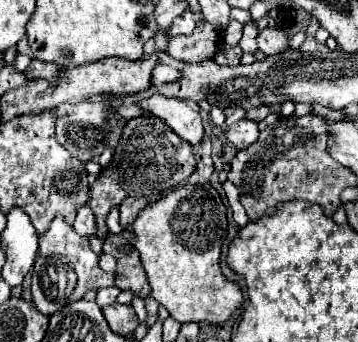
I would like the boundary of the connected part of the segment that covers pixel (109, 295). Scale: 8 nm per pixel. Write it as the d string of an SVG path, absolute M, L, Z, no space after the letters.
M116 287L100 289L100 291L98 291L98 295L96 295L96 303L98 303L100 307L112 305L112 303L116 303L116 297L118 297L118 293L120 293L120 289L116 289Z

